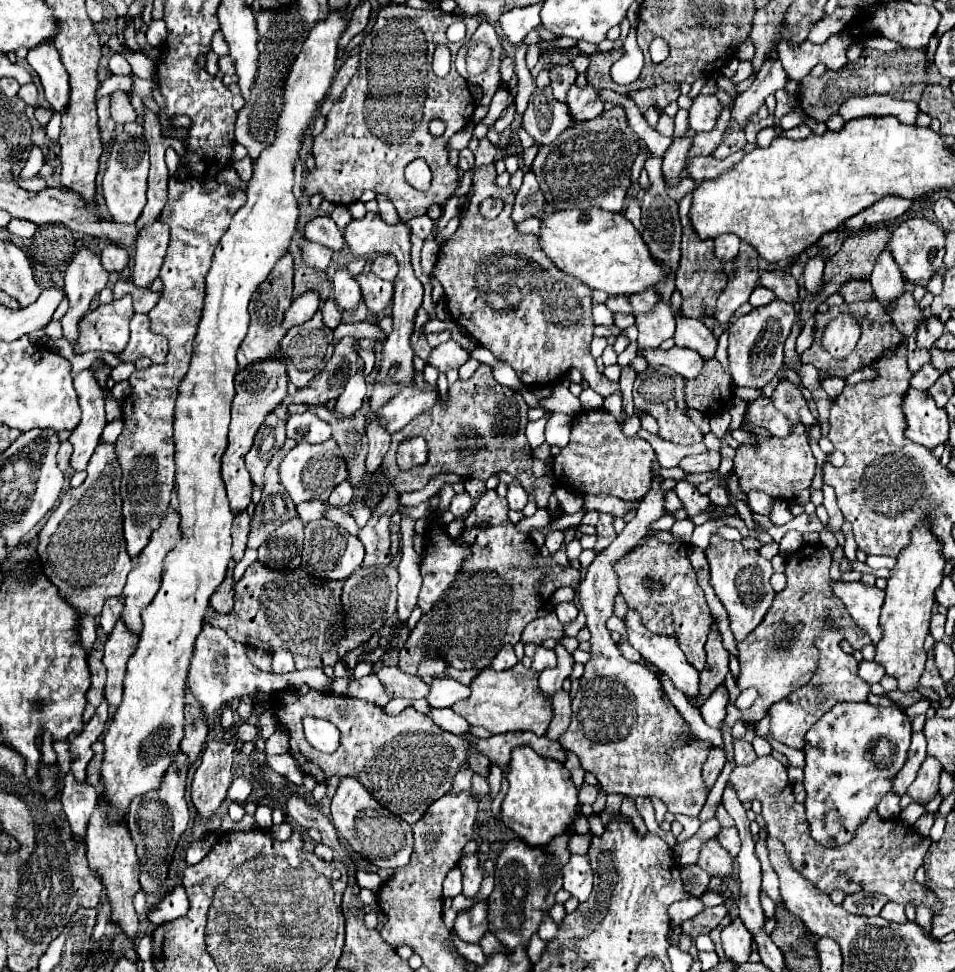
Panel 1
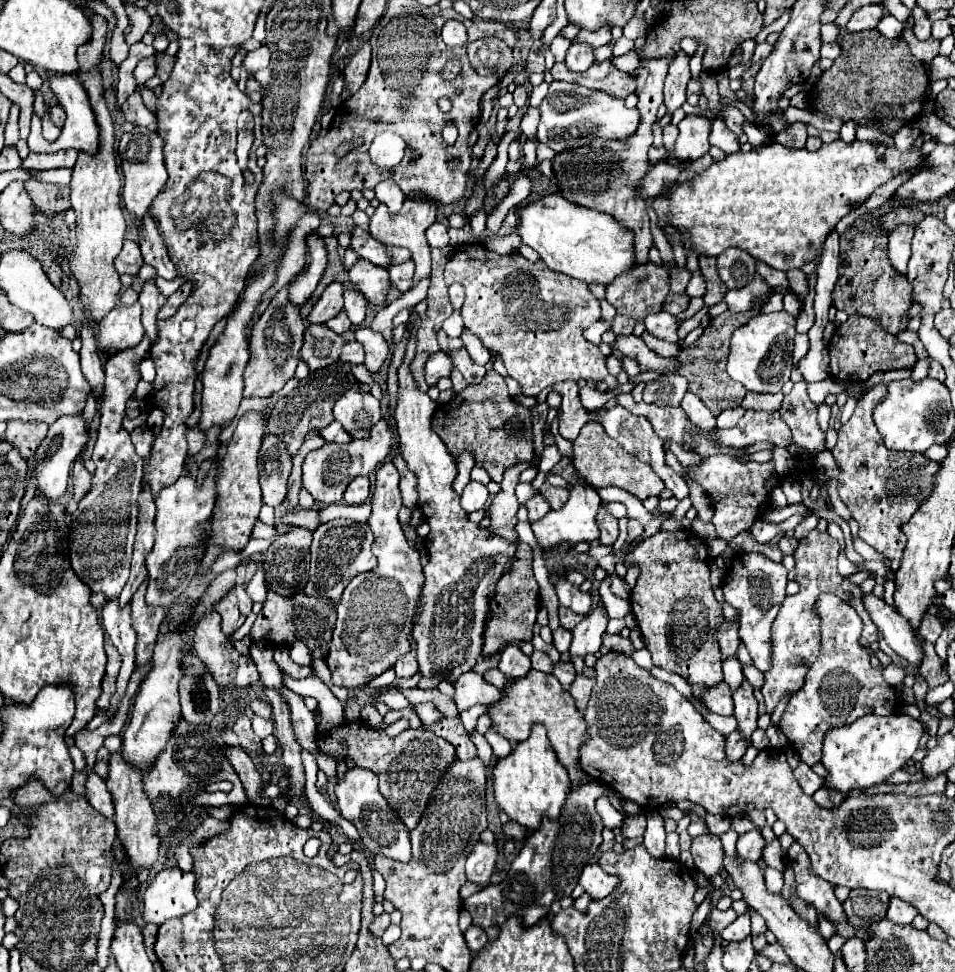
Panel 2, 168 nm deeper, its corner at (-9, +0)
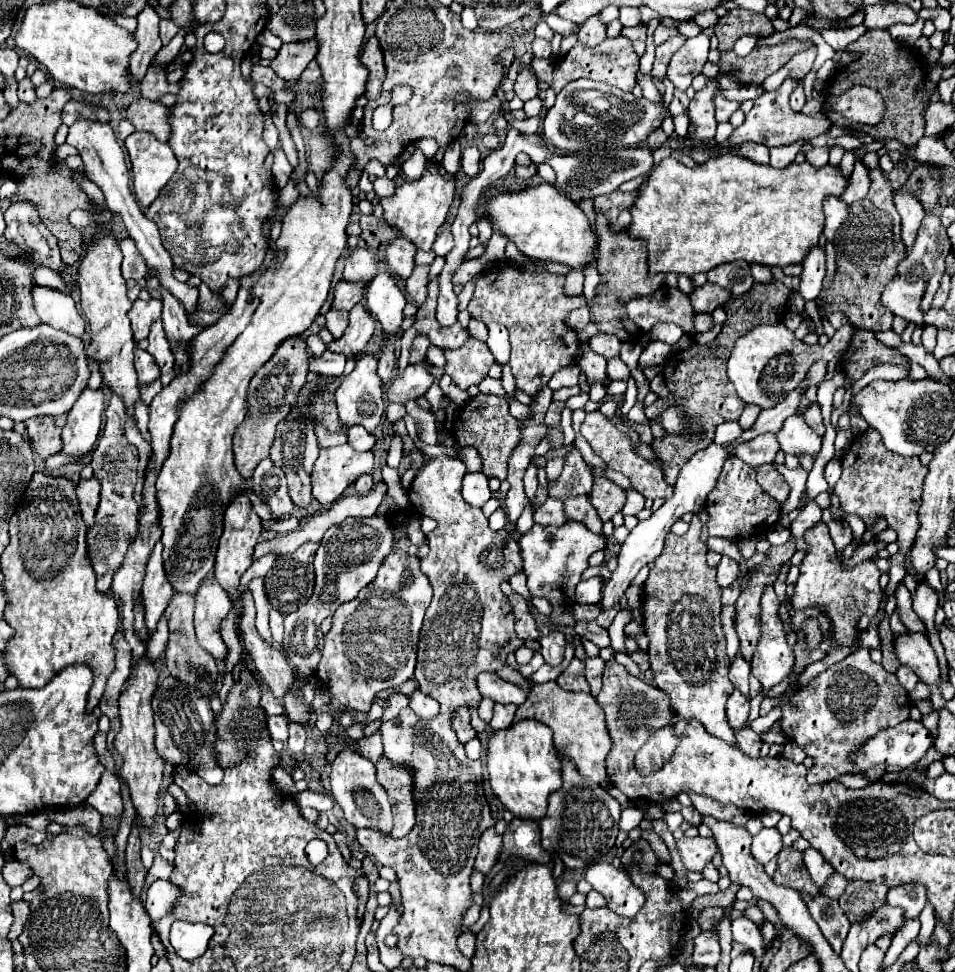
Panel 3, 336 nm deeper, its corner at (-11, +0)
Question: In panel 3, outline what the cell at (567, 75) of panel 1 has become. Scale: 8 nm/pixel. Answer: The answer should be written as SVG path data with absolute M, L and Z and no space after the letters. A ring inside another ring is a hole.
M598 14L588 18L580 30L578 30L578 42L584 42L588 46L596 46L606 38L606 24L600 20Z

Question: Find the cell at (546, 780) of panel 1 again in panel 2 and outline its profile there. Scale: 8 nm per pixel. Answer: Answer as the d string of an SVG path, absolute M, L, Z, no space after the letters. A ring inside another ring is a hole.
M534 726L528 740L520 742L506 758L498 760L494 766L494 794L500 808L508 814L510 820L522 824L528 832L538 830L538 820L546 814L550 820L556 820L562 812L562 806L572 792L572 780L566 768L558 762L544 726Z

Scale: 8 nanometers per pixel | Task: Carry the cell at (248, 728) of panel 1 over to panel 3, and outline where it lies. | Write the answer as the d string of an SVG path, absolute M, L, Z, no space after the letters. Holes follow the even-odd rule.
M268 716L268 732L274 740L288 740L288 718L282 716Z

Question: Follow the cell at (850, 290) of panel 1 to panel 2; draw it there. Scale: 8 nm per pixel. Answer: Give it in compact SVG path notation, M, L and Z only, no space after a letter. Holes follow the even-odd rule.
M872 214L858 218L842 236L840 236L840 278L836 282L832 300L838 310L846 314L864 314L876 318L886 332L898 334L906 330L910 318L908 310L914 304L912 286L904 276L894 274L890 260L886 258L888 236L880 228L880 220Z

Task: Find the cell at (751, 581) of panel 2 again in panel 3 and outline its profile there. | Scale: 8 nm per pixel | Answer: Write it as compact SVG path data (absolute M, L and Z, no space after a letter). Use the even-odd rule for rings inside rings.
M768 588L762 598L762 640L752 658L752 676L756 676L764 692L780 684L794 668L794 652L786 644L782 622L778 618L778 596Z

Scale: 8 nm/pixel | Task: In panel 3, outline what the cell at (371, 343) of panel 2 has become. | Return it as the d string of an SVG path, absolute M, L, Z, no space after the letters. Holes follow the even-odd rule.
M380 272L374 276L366 292L366 304L386 332L384 340L388 340L392 332L398 332L404 320L402 310L406 306L406 296L388 272Z

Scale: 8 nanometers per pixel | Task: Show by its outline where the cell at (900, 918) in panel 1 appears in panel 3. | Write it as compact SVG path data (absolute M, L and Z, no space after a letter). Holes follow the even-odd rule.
M920 882L900 884L888 890L888 904L900 906L906 910L906 918L918 918L926 904L926 888Z

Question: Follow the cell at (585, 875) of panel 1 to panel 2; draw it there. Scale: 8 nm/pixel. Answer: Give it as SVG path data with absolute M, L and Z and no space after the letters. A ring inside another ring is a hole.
M588 864L584 866L582 874L580 874L580 886L594 898L594 900L602 900L606 894L610 894L610 890L618 884L618 878L606 874L598 864Z

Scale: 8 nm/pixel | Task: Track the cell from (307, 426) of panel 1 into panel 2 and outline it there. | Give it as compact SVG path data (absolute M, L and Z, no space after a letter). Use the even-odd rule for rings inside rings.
M334 420L332 424L328 424L328 426L320 428L320 430L318 430L318 434L320 434L326 442L346 444L346 442L350 442L350 440L352 440L352 438L350 438L350 434L346 434L346 430L342 428L342 424L338 424L336 420Z

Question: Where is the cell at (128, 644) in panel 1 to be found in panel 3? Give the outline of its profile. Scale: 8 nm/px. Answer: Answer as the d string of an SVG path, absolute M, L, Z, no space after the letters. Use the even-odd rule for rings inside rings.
M158 540L152 548L142 586L142 602L146 606L146 626L150 632L156 630L156 624L164 612L164 606L168 606L168 598L172 598L172 594L174 590L166 578L162 562L162 542Z

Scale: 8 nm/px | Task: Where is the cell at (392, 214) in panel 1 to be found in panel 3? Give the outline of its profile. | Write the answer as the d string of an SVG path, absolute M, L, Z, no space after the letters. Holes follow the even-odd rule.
M384 176L384 178L378 178L378 180L374 182L374 192L376 192L376 196L378 196L378 198L392 196L392 194L394 194L394 190L396 190L394 180L388 180L386 176Z

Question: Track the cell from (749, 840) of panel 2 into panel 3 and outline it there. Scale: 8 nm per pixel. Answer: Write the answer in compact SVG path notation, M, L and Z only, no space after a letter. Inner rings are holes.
M762 828L752 840L752 856L766 864L782 850L782 834L776 828Z

